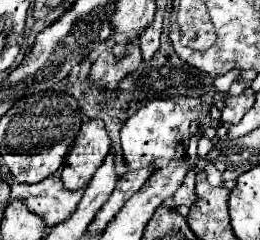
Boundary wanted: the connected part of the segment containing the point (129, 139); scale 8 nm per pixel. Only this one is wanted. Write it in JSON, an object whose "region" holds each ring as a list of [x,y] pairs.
{"region":[[[157,99],[147,105],[143,105],[135,115],[127,119],[127,123],[121,129],[121,147],[123,147],[123,159],[129,165],[129,171],[135,171],[139,167],[165,167],[171,159],[187,155],[189,139],[195,135],[191,131],[191,123],[197,123],[197,133],[203,137],[203,131],[207,127],[221,127],[219,119],[211,119],[211,103],[205,103],[201,99]]]}

